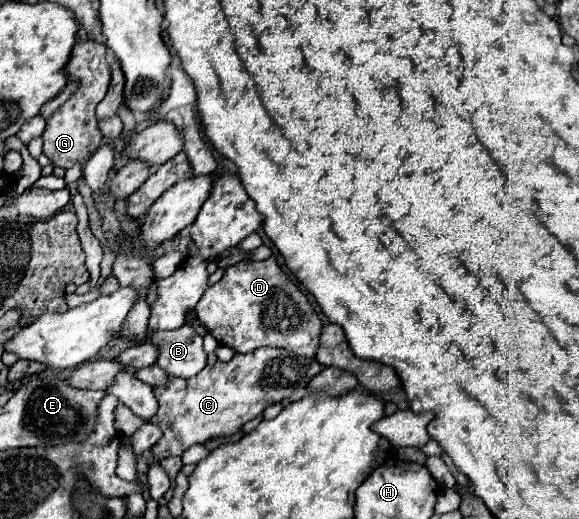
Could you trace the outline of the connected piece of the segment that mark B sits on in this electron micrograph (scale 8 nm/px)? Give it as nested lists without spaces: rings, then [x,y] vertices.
[[[190,325],[174,331],[152,331],[146,341],[158,347],[156,365],[172,377],[192,377],[206,367],[202,337]]]

